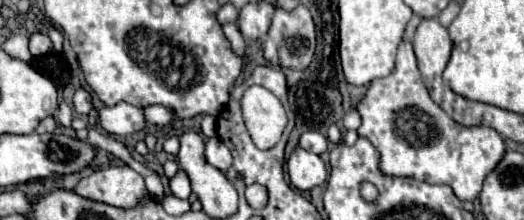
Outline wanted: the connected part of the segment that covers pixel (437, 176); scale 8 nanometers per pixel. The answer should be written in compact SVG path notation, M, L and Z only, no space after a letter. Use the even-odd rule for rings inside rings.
M404 40L398 48L398 58L396 58L396 68L390 76L378 78L370 84L366 96L360 100L356 106L362 124L358 128L358 136L366 138L372 142L372 146L380 152L380 172L386 176L402 176L402 178L416 178L432 184L446 184L454 190L458 200L474 200L480 190L486 174L490 174L500 158L504 156L504 138L484 126L472 126L472 128L462 128L458 126L428 94L418 66L416 66L416 56L412 50L410 40Z

